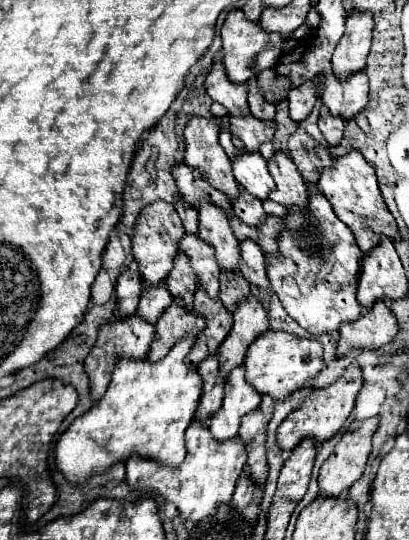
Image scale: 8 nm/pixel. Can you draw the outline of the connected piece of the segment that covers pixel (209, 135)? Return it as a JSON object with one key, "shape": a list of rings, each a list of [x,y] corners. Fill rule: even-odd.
{"shape":[[[198,115],[190,117],[184,127],[184,163],[200,169],[216,189],[232,199],[238,195],[238,183],[232,175],[232,163],[220,147],[220,129],[220,119],[204,119]]]}

